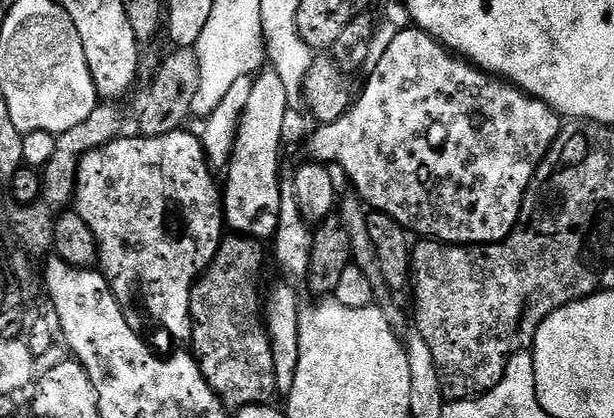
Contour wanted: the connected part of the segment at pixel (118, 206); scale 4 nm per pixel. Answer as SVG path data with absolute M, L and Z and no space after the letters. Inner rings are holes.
M180 127L173 133L166 133L160 137L144 137L142 135L134 135L135 137L127 137L128 135L120 135L114 141L110 141L108 145L104 145L101 149L89 151L79 161L79 170L77 171L77 179L75 180L75 196L73 198L74 212L79 213L81 219L88 224L89 229L96 237L98 245L97 265L104 277L107 278L111 285L115 298L119 300L119 304L127 307L130 306L131 300L140 299L147 313L168 333L171 337L176 337L179 341L185 343L191 341L191 288L195 282L199 280L199 275L209 267L209 263L215 258L219 250L219 242L225 236L225 222L223 212L223 202L221 200L220 182L215 182L216 174L210 165L207 164L207 156L203 150L202 140L198 136L195 137L191 133L186 133L186 128ZM143 288L144 292L139 289Z

